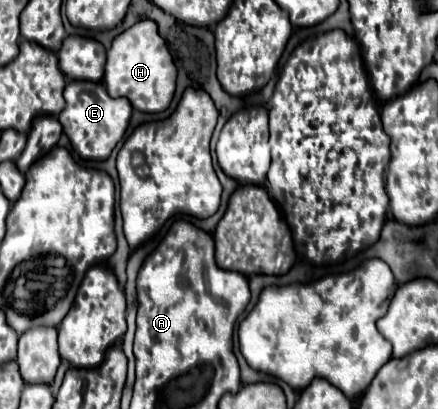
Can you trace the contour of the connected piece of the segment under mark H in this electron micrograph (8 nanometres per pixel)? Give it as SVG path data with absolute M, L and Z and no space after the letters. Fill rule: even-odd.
M142 19L114 39L108 51L104 87L110 97L126 97L132 107L142 113L160 113L170 107L176 89L176 73L176 65L166 41L158 35L156 23Z

